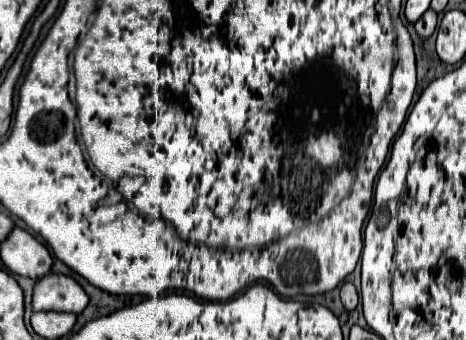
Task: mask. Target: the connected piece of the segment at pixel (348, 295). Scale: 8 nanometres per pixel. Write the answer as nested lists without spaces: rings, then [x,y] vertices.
[[[350,281],[342,283],[342,287],[340,287],[340,299],[342,299],[342,303],[344,303],[344,307],[346,307],[348,311],[352,311],[352,309],[358,305],[356,287],[354,287]]]

